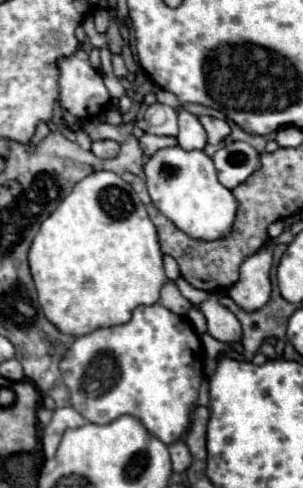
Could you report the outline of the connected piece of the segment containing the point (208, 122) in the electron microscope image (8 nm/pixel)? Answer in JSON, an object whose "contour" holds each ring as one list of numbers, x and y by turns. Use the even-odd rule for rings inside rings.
{"contour":[[199,117,199,121,209,135,209,143,221,143,221,139,225,139,231,133,231,127,227,121,213,119,213,117]]}

